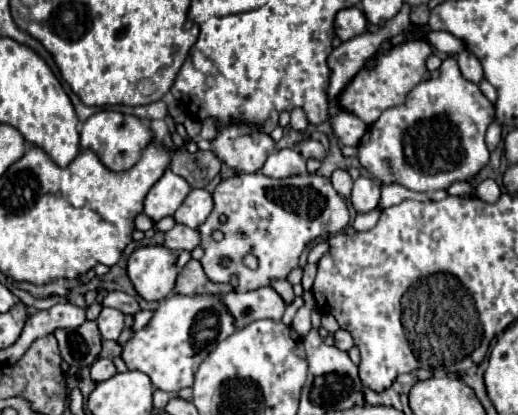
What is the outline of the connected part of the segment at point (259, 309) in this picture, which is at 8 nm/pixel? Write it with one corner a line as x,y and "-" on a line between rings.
260,288
246,294
228,292
222,296
222,302
226,304
228,312
234,316
236,328
246,328
246,324
260,318
282,322
286,310
284,300
278,296
274,288

